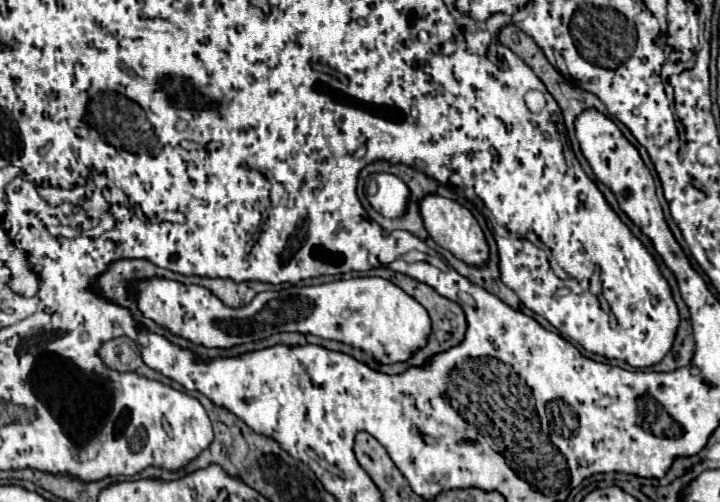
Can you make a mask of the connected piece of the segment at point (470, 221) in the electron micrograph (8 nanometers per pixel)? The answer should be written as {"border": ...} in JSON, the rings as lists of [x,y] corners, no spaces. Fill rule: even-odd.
{"border":[[[427,194],[419,200],[419,214],[421,214],[421,220],[425,224],[425,230],[429,232],[429,236],[445,250],[449,250],[455,258],[463,260],[465,264],[471,264],[471,266],[485,266],[487,258],[489,258],[489,246],[485,242],[485,236],[483,236],[483,230],[479,228],[477,220],[473,218],[473,214],[461,206],[459,202],[455,200],[449,200],[449,198],[443,198],[443,196],[437,196],[437,194]]]}

